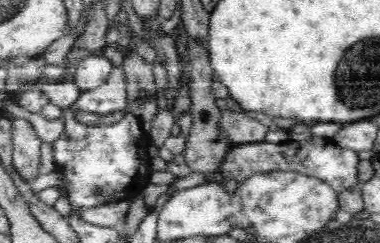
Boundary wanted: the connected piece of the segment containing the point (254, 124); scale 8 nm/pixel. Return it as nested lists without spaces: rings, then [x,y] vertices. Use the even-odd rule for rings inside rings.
[[[230,109],[221,110],[219,125],[232,145],[260,142],[268,131],[266,125],[255,116],[250,116],[245,111],[233,112]]]

